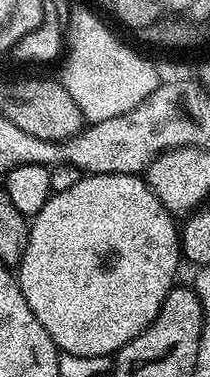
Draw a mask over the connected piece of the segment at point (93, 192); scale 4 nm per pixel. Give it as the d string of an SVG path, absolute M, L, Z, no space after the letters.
M132 173L83 175L80 183L68 187L68 191L53 194L50 200L44 203L42 210L34 214L30 221L28 247L16 266L16 276L20 283L20 291L24 291L24 299L28 299L28 307L32 307L32 315L40 319L44 331L48 331L48 335L63 354L70 357L110 357L117 354L118 350L124 348L132 339L136 339L136 335L140 335L154 322L164 299L176 285L174 276L178 273L178 261L180 262L180 229L177 224L174 226L174 221L175 218L160 203L160 199L156 199L145 180Z

